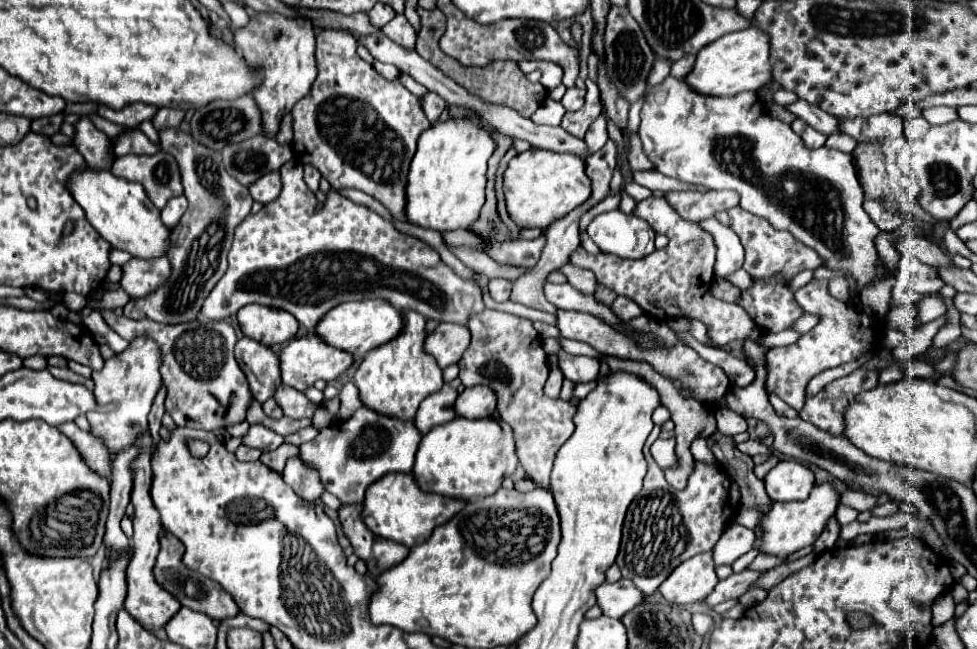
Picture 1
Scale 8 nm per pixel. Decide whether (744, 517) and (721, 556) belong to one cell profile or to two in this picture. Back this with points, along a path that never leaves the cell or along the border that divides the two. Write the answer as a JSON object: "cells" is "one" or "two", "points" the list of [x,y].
{"cells":"two","points":[[732,523],[740,524],[744,527],[749,527],[750,529],[754,530]]}

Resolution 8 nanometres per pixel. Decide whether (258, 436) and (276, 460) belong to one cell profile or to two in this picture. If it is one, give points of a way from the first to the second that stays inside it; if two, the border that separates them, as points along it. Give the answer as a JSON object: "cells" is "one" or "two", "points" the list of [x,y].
{"cells":"two","points":[[262,453],[276,450],[278,449],[278,447],[280,447],[280,445],[283,445],[285,442]]}

